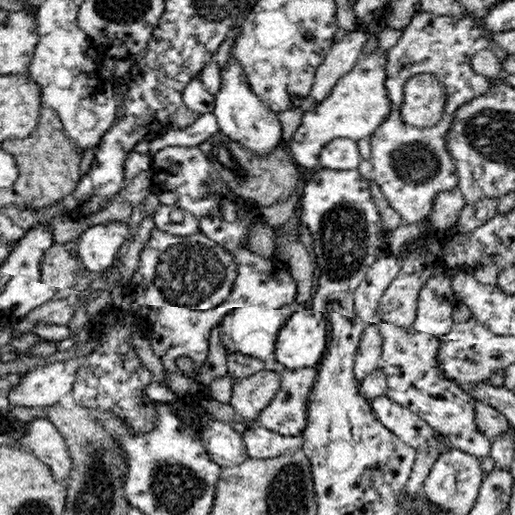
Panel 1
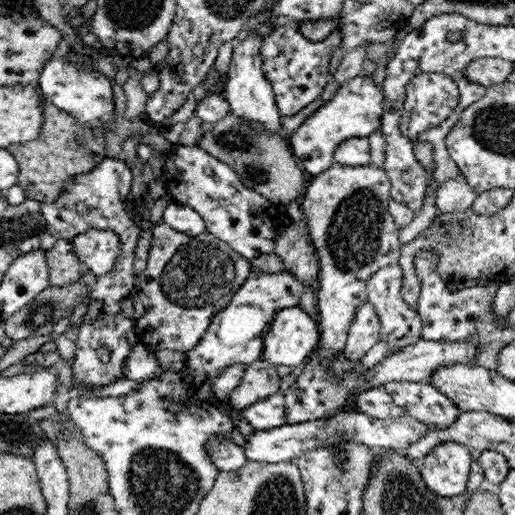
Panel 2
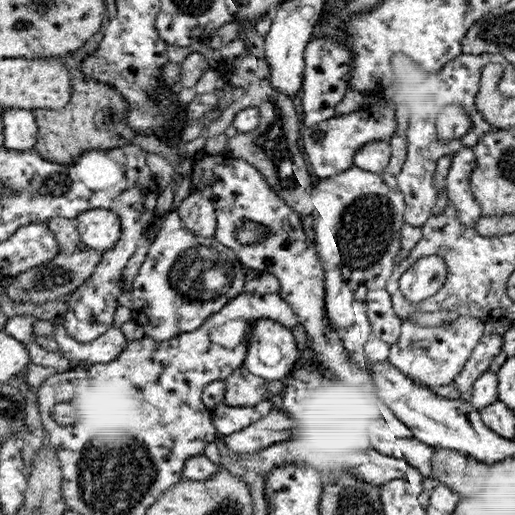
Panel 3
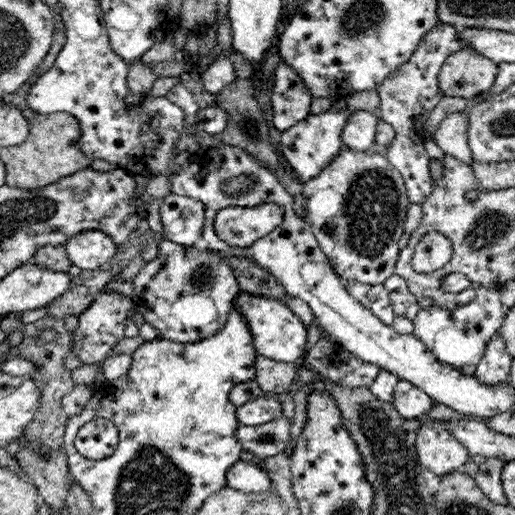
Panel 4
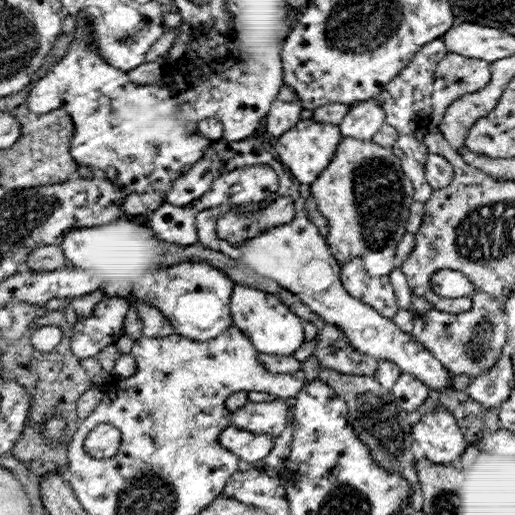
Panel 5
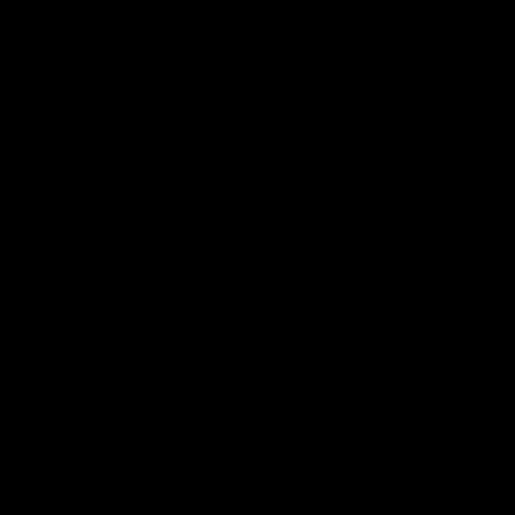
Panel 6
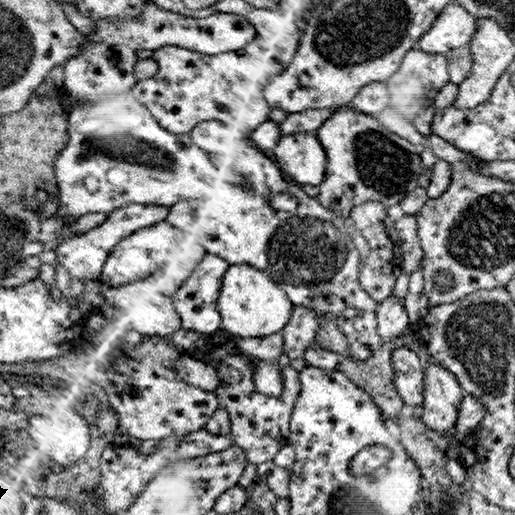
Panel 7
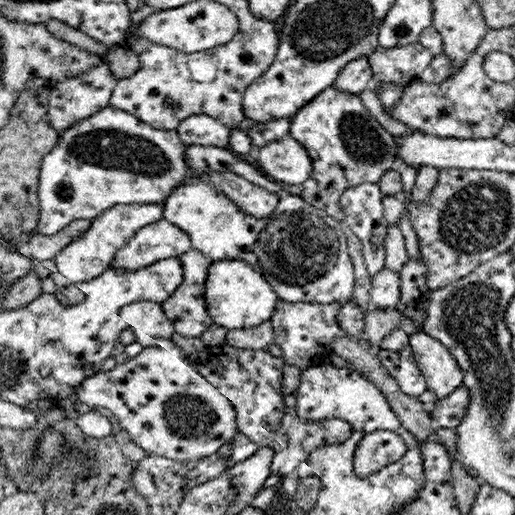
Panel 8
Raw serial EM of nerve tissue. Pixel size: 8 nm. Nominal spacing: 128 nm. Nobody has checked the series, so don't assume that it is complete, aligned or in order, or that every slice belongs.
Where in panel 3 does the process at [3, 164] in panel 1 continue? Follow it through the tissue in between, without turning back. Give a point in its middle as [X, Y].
[21, 129]

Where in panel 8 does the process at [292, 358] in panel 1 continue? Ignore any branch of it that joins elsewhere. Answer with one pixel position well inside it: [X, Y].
[237, 297]

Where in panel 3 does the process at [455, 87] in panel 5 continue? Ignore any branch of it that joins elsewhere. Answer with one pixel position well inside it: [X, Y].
[506, 112]

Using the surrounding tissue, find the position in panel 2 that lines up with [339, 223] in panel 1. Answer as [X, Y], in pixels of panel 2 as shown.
[347, 224]

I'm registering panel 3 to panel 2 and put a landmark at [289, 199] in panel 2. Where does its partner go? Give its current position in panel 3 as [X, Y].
[304, 217]

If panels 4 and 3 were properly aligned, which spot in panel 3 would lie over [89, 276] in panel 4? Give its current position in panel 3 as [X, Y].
[93, 253]

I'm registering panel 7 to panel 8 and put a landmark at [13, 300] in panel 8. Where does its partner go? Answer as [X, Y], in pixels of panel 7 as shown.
[1, 279]

